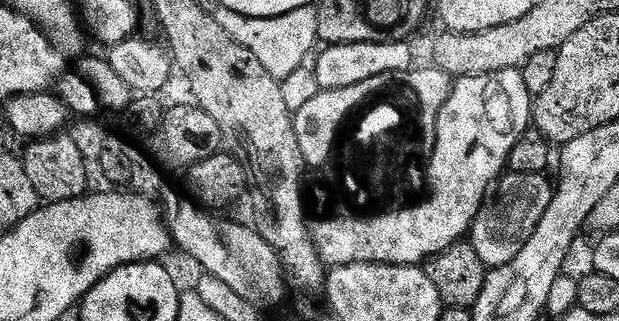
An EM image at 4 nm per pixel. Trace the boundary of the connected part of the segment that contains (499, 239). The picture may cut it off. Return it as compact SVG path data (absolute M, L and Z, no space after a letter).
M507 172L491 192L490 198L480 206L472 222L468 242L485 268L509 264L522 253L523 247L530 241L538 222L553 200L555 188L553 182L548 181L548 177L543 172L538 174Z

